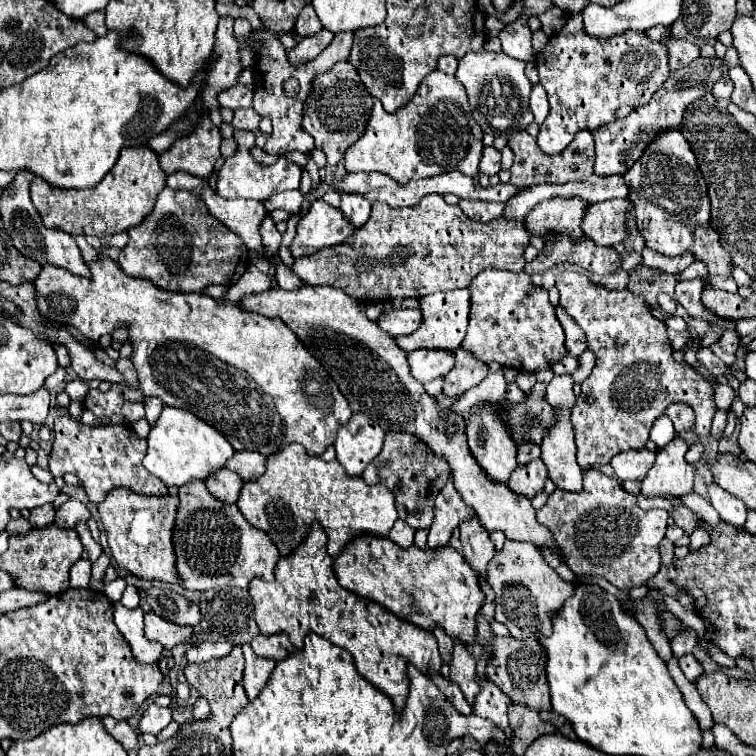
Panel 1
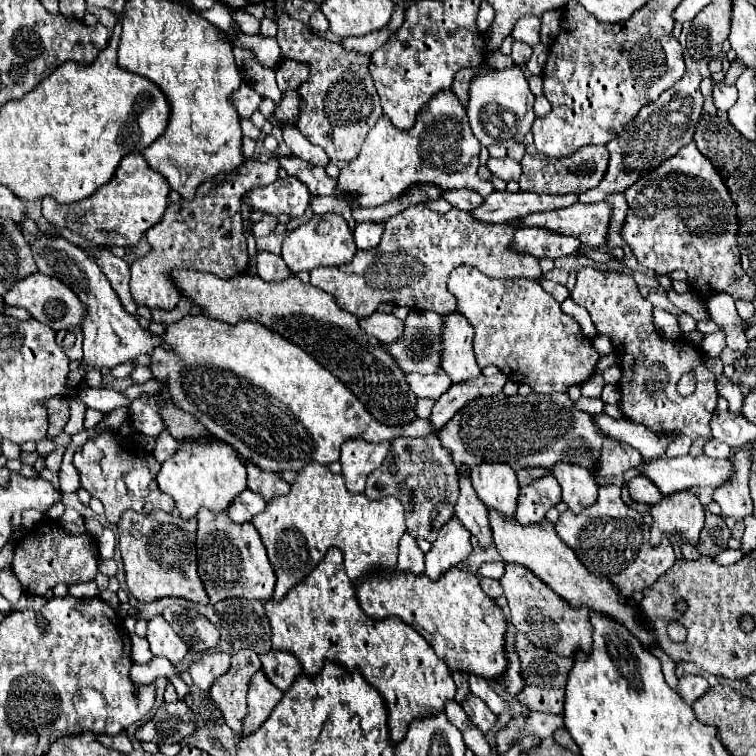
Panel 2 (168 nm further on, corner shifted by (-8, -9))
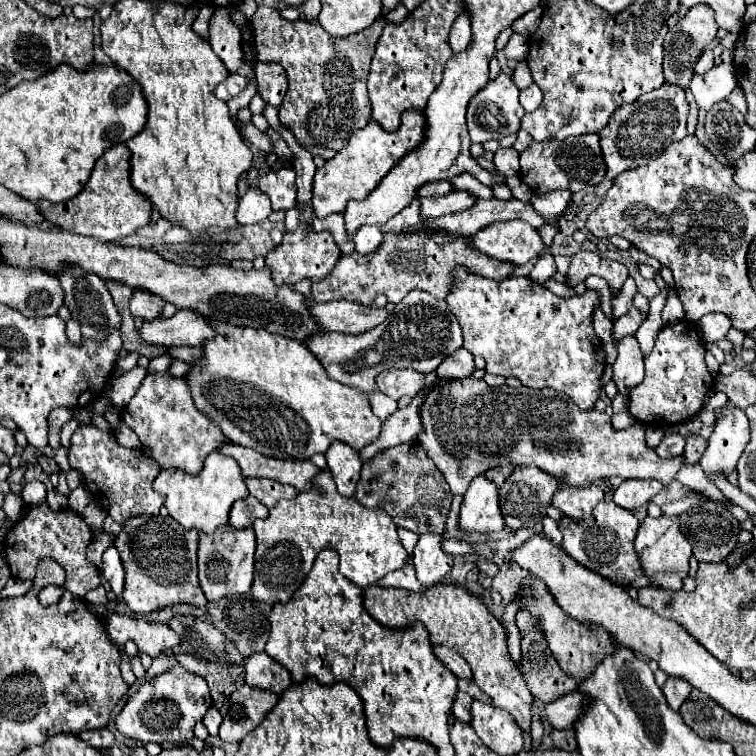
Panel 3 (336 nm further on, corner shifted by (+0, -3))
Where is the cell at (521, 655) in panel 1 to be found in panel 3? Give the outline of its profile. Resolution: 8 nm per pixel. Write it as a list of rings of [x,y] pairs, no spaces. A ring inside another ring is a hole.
[[[519,611],[515,617],[515,623],[521,633],[521,671],[537,671],[537,675],[523,675],[533,699],[539,699],[541,703],[549,703],[567,693],[573,693],[577,689],[577,681],[571,679],[569,675],[561,673],[557,659],[551,655],[551,649],[543,637],[541,629],[537,627],[537,619],[533,619],[527,611]]]

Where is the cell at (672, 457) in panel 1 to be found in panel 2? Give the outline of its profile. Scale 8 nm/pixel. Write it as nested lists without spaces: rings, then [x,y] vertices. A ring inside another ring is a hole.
[[[691,491],[673,493],[671,497],[663,497],[661,503],[651,507],[653,525],[651,525],[651,545],[659,545],[661,537],[677,539],[679,545],[697,547],[699,533],[703,529],[705,511],[699,499]]]

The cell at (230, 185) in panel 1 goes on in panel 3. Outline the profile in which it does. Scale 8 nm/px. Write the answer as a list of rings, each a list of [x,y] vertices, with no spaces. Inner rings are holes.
[[[281,167],[277,171],[269,171],[259,179],[259,189],[269,195],[273,211],[277,209],[293,209],[297,205],[297,187],[295,187],[295,171],[291,167]]]

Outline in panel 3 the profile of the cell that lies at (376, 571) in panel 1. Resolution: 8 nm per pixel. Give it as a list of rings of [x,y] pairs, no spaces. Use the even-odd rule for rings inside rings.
[[[437,583],[423,591],[371,585],[365,587],[363,593],[367,613],[371,613],[375,621],[387,627],[409,627],[411,623],[421,621],[429,631],[431,643],[451,647],[459,655],[463,655],[473,671],[473,683],[493,699],[495,707],[509,711],[515,717],[517,725],[529,731],[533,697],[523,681],[523,675],[517,671],[507,651],[505,627],[501,625],[499,619],[491,615],[491,611],[483,605],[479,597],[469,593],[463,585],[455,583]]]

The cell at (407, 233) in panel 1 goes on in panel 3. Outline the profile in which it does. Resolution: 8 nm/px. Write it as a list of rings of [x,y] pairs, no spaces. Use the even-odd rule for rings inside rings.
[[[403,229],[399,233],[385,233],[385,239],[375,253],[359,255],[359,251],[353,251],[349,255],[341,255],[327,279],[311,283],[313,299],[317,303],[347,299],[361,305],[373,305],[377,295],[385,295],[389,303],[399,303],[413,289],[427,291],[435,299],[445,299],[449,291],[449,273],[457,265],[465,265],[473,273],[497,281],[515,273],[515,263],[499,263],[497,259],[475,251],[475,247],[467,247],[467,243],[471,243],[471,237],[451,239],[451,235],[447,237],[447,233],[441,231],[423,233]]]

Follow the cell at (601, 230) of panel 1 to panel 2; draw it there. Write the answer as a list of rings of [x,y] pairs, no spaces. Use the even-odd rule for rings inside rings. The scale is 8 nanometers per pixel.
[[[605,201],[591,203],[591,205],[575,203],[571,207],[557,209],[557,211],[529,213],[525,217],[509,221],[509,225],[515,229],[541,227],[561,235],[573,235],[583,245],[591,249],[599,249],[605,245],[609,215],[611,215],[611,205]]]

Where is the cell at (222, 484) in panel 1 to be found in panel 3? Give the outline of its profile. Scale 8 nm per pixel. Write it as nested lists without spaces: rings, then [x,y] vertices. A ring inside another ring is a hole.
[[[247,497],[247,499],[239,499],[233,503],[231,513],[229,513],[229,525],[243,529],[243,527],[251,527],[251,523],[255,519],[265,519],[269,515],[269,509],[263,507],[263,503],[259,503],[255,497]]]

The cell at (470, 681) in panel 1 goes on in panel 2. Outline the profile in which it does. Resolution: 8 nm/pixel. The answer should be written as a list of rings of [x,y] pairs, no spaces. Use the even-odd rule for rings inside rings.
[[[469,695],[467,701],[463,701],[461,707],[463,707],[463,711],[469,715],[471,723],[473,723],[477,729],[481,729],[483,733],[489,733],[489,731],[493,729],[495,721],[497,721],[497,715],[495,715],[481,699],[477,699],[475,695]]]

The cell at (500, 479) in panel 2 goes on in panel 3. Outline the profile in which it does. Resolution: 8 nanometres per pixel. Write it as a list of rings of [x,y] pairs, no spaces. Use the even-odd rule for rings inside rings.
[[[477,475],[469,489],[463,495],[459,527],[463,531],[501,531],[505,527],[501,507],[499,507],[499,489],[485,475]]]

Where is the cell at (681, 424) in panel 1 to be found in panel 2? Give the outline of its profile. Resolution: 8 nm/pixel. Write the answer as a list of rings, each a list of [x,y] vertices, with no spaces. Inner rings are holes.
[[[681,435],[679,439],[675,439],[669,447],[667,447],[667,453],[665,457],[679,457],[679,455],[687,455],[689,453],[689,447],[691,447],[691,439]]]

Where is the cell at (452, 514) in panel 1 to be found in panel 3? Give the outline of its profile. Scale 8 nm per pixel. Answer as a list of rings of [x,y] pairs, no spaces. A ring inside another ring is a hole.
[[[427,533],[427,535],[421,535],[419,543],[415,545],[413,561],[417,569],[417,579],[425,587],[441,583],[453,567],[453,557],[443,551],[441,541],[443,541],[443,535]]]

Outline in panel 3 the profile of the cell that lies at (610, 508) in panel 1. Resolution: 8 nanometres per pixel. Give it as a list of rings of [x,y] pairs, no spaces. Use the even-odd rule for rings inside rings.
[[[601,501],[593,509],[591,517],[575,521],[563,515],[557,527],[563,533],[561,547],[583,567],[593,569],[599,575],[603,575],[605,579],[611,579],[619,585],[631,585],[631,581],[643,575],[643,565],[639,565],[639,557],[635,555],[635,547],[633,547],[633,539],[635,539],[639,521],[635,519],[631,511],[617,507],[615,503]]]

